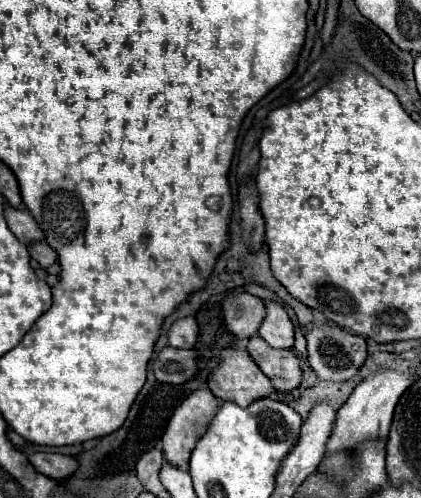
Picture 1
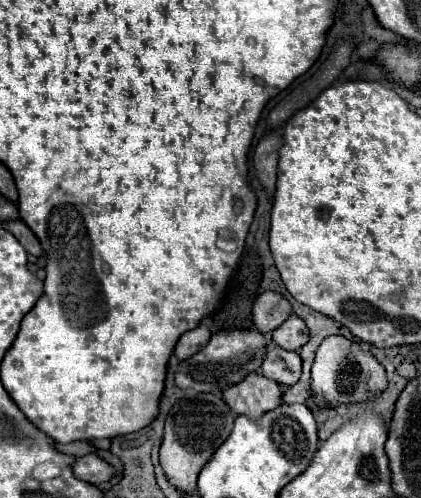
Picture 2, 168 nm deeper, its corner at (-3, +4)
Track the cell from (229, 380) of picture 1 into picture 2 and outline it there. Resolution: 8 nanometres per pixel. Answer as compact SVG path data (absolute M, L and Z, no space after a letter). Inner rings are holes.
M249 374L237 384L223 390L223 400L235 414L245 414L257 420L263 412L281 404L281 388L275 380L263 374Z

